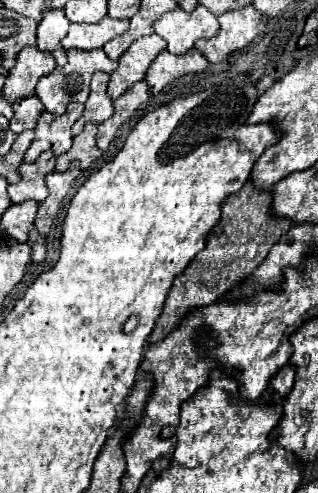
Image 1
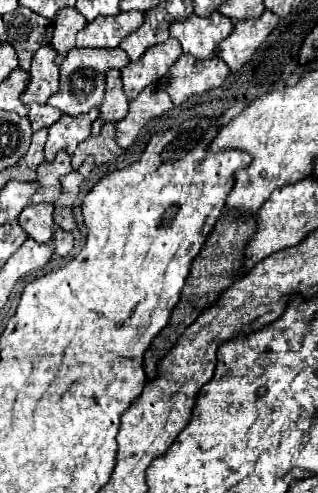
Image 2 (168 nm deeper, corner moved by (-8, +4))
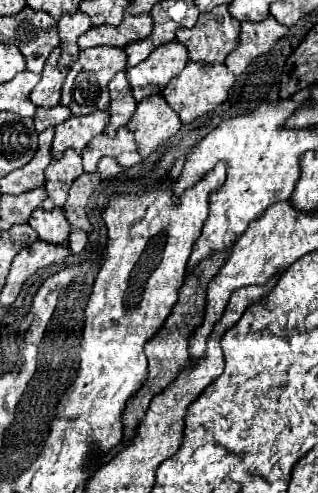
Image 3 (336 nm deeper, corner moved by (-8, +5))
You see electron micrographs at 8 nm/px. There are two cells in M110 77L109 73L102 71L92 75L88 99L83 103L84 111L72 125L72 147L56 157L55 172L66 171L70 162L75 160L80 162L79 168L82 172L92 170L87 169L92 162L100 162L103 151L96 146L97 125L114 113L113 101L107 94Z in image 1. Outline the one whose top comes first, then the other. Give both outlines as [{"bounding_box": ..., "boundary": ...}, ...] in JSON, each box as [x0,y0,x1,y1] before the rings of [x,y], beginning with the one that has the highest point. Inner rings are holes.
[{"bounding_box":[71,72,114,135],"boundary":[[[95,72],[92,75],[88,99],[83,103],[84,111],[79,120],[75,120],[71,132],[78,135],[84,124],[96,123],[100,125],[114,113],[113,101],[107,94],[107,86],[111,75],[107,72]]]},{"bounding_box":[55,123,101,172],"boundary":[[[87,123],[84,124],[82,132],[78,135],[73,135],[72,147],[68,152],[56,157],[55,160],[55,172],[64,172],[69,168],[70,162],[78,161],[80,162],[80,169],[82,172],[88,172],[92,169],[90,164],[92,162],[100,162],[101,151],[96,146],[96,133],[97,133],[97,124],[96,123]]]}]

